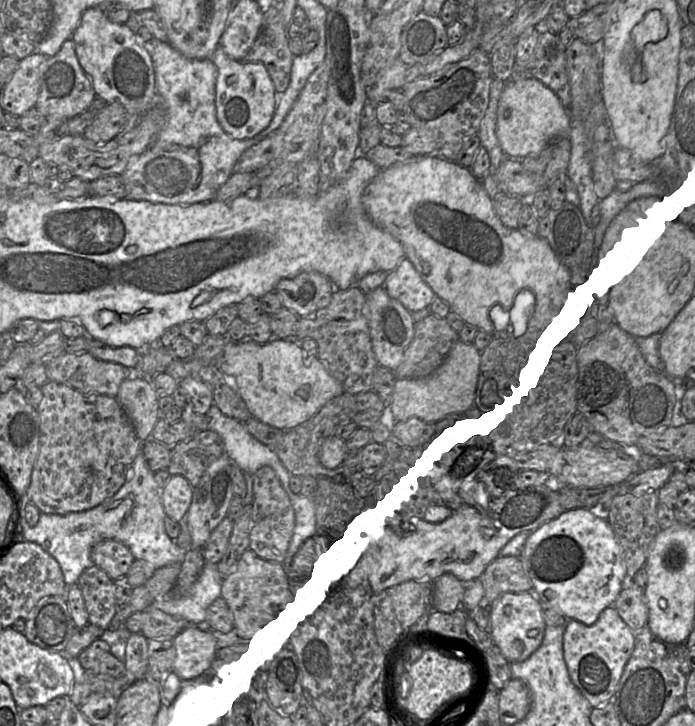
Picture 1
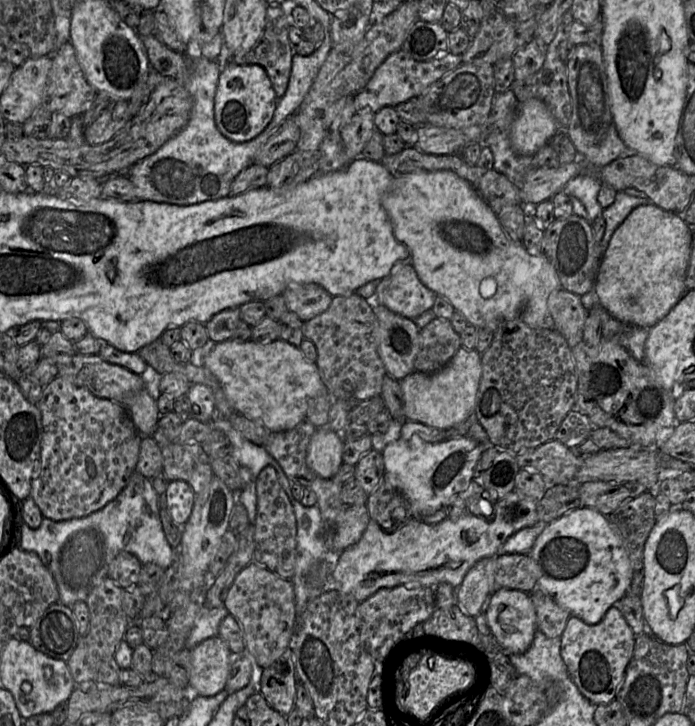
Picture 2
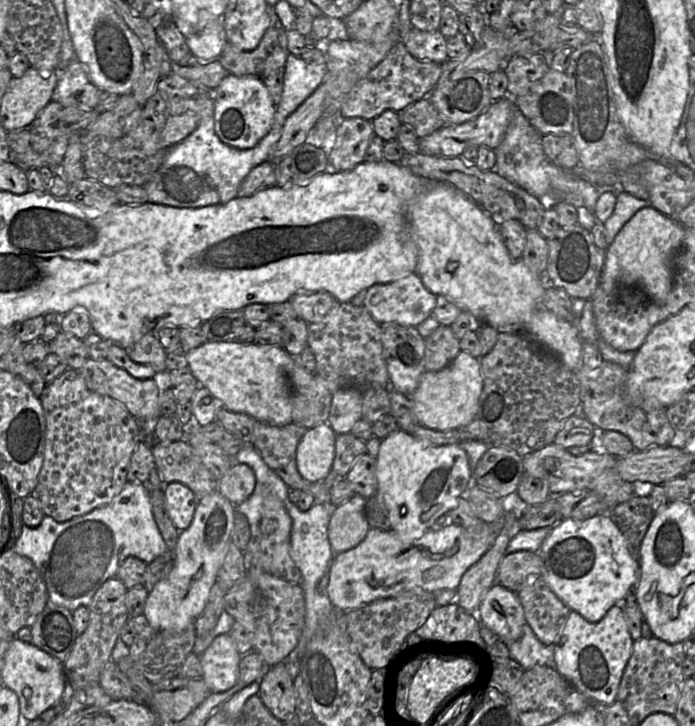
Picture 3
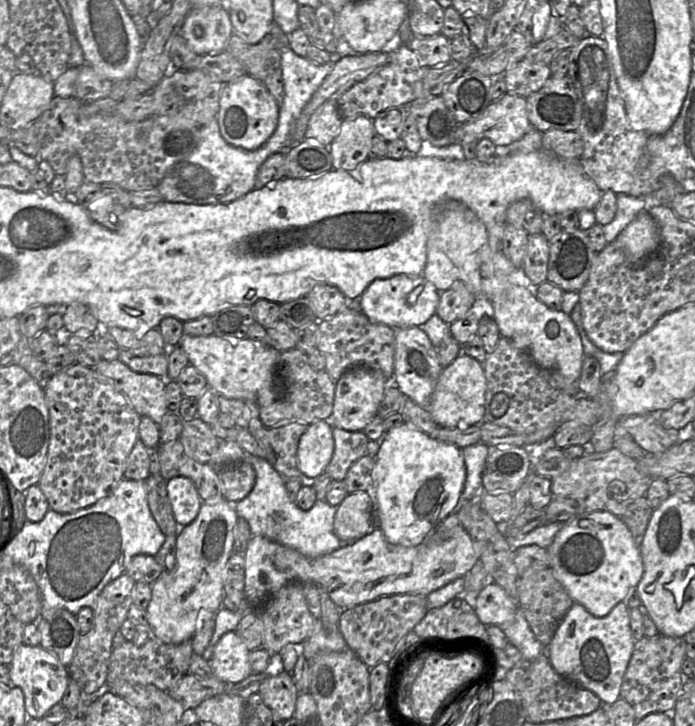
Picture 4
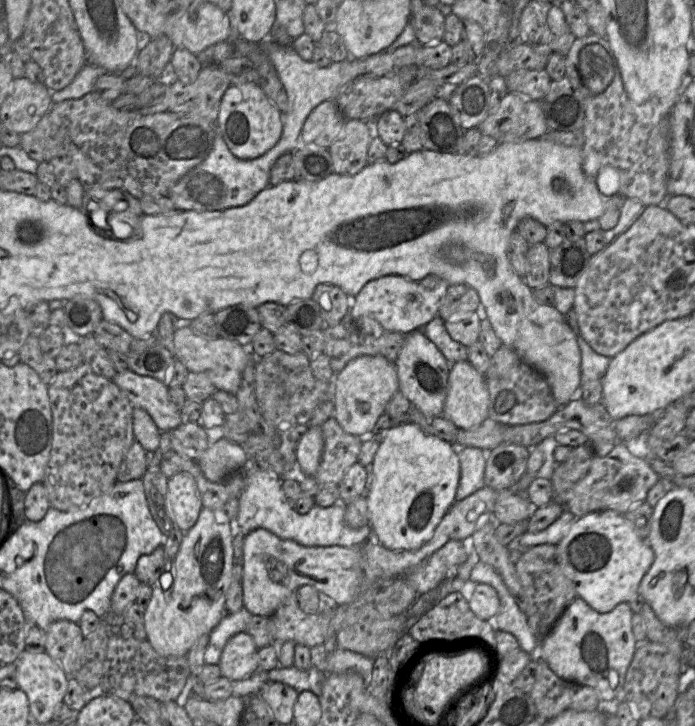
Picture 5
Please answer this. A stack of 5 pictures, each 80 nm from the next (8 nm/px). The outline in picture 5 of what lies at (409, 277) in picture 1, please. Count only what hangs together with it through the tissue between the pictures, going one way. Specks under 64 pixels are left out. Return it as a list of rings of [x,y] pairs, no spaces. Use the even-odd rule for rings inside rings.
[[[398,275],[372,279],[355,297],[351,298],[349,317],[366,334],[380,335],[394,331],[407,335],[415,330],[422,330],[438,315],[448,286],[450,285],[442,281],[434,289],[427,289],[419,282]]]

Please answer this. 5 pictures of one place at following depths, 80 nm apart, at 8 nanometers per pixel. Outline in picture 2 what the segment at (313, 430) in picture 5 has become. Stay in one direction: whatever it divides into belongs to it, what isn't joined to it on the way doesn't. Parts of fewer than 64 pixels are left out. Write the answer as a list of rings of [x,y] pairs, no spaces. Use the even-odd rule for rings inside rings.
[[[328,427],[317,428],[307,449],[307,466],[324,479],[331,479],[343,464],[344,439]]]

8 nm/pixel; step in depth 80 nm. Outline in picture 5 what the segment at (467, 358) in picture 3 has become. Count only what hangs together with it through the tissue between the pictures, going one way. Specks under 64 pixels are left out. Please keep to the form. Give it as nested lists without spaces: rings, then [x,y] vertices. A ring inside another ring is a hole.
[[[468,360],[451,364],[442,416],[458,429],[470,430],[488,418],[488,406],[485,377]]]

